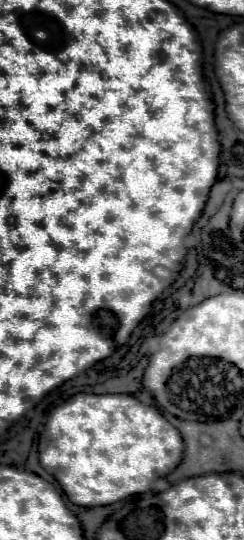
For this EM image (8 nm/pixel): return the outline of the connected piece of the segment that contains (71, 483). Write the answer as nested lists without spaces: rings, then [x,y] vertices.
[[[78,393],[50,411],[46,429],[38,439],[40,465],[62,485],[68,499],[82,507],[110,505],[130,495],[150,491],[150,483],[154,479],[166,477],[176,469],[182,459],[182,451],[184,441],[180,431],[170,425],[156,407],[148,407],[132,395]]]

